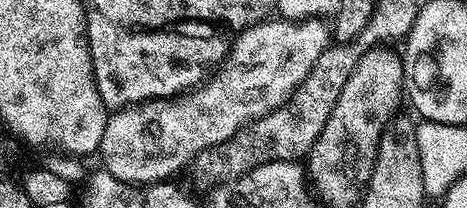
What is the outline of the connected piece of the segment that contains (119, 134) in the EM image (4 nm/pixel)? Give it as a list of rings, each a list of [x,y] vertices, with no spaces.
[[[269,18],[245,28],[237,36],[228,55],[224,57],[224,63],[207,77],[206,82],[183,94],[146,100],[125,106],[109,115],[98,149],[98,157],[100,156],[101,162],[104,163],[101,164],[103,171],[109,172],[124,184],[137,186],[158,184],[172,178],[175,172],[180,172],[183,168],[185,171],[199,152],[226,142],[249,120],[262,118],[267,112],[285,104],[294,94],[296,87],[304,81],[306,74],[310,74],[314,62],[318,62],[329,43],[329,27],[319,19],[297,22]]]

